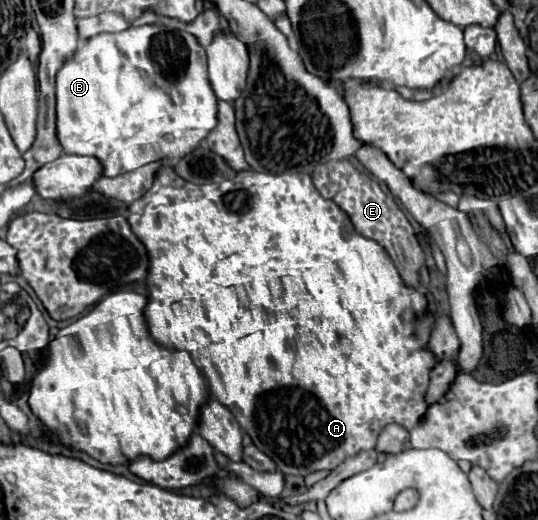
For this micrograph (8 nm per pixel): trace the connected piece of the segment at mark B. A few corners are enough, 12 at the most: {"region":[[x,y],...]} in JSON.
{"region":[[194,35],[86,39],[56,137],[104,177],[194,151],[218,99]]}

